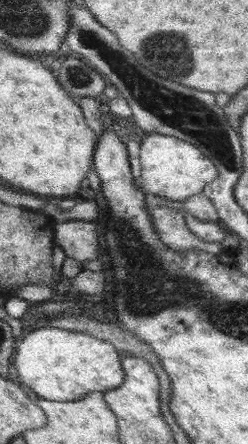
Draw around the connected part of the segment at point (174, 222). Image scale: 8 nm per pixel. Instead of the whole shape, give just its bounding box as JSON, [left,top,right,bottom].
[147,206,229,256]

